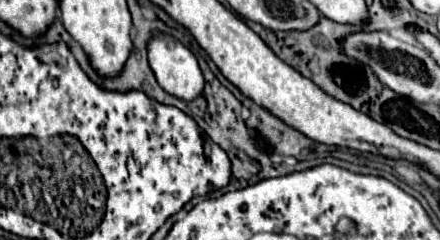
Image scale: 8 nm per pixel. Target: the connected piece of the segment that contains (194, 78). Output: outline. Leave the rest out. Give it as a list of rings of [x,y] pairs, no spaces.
[[[157,33],[147,43],[149,65],[159,81],[159,85],[179,97],[195,99],[203,87],[203,73],[195,55],[177,39],[165,33]]]

